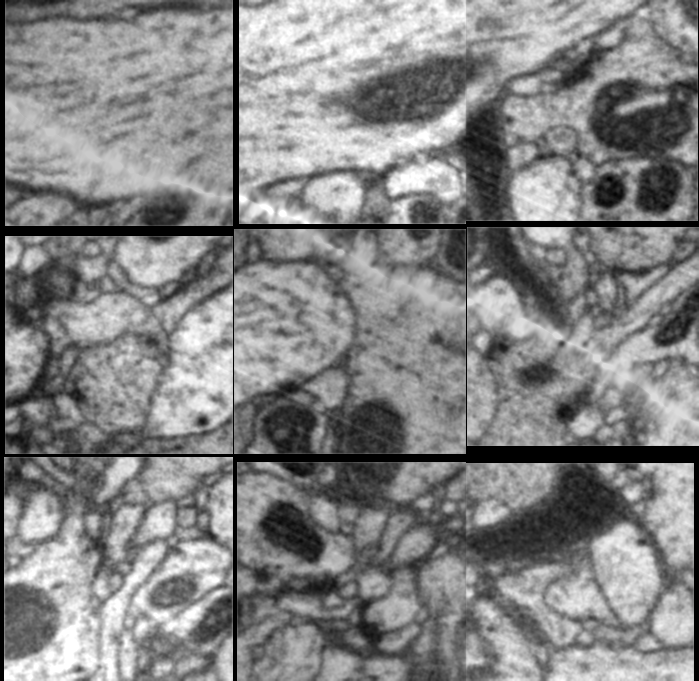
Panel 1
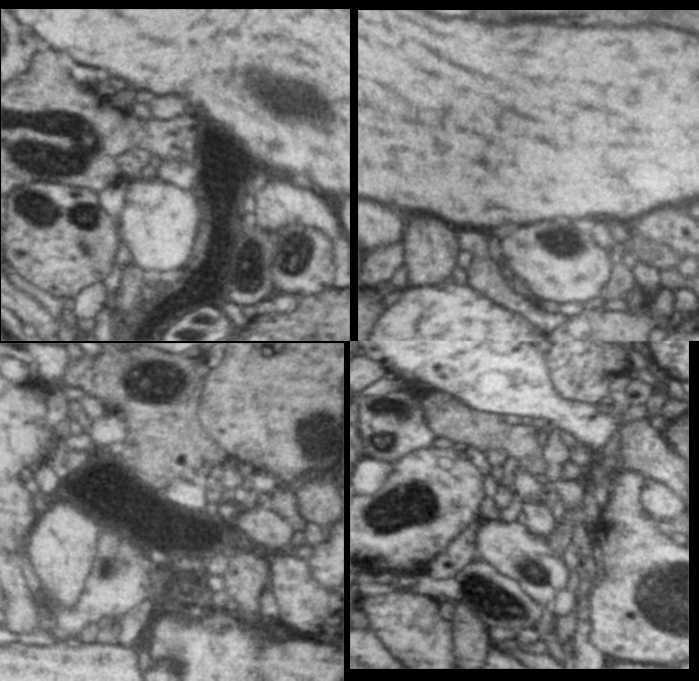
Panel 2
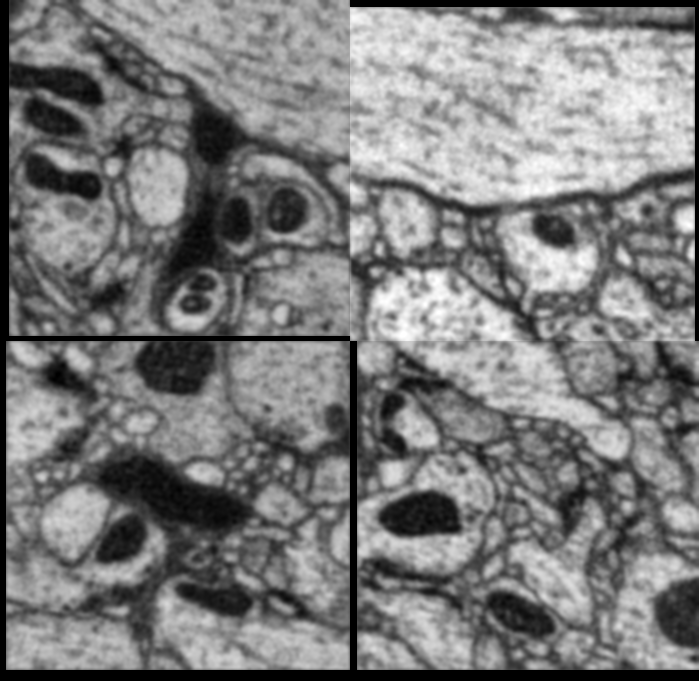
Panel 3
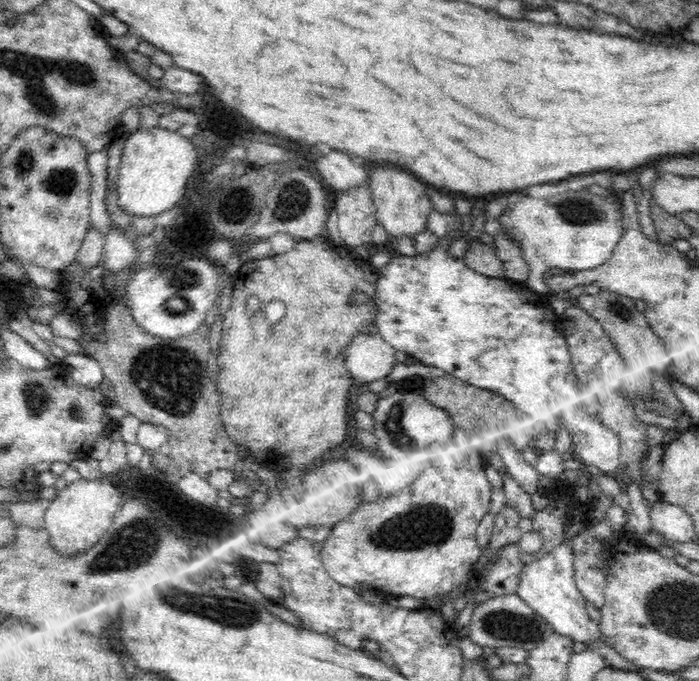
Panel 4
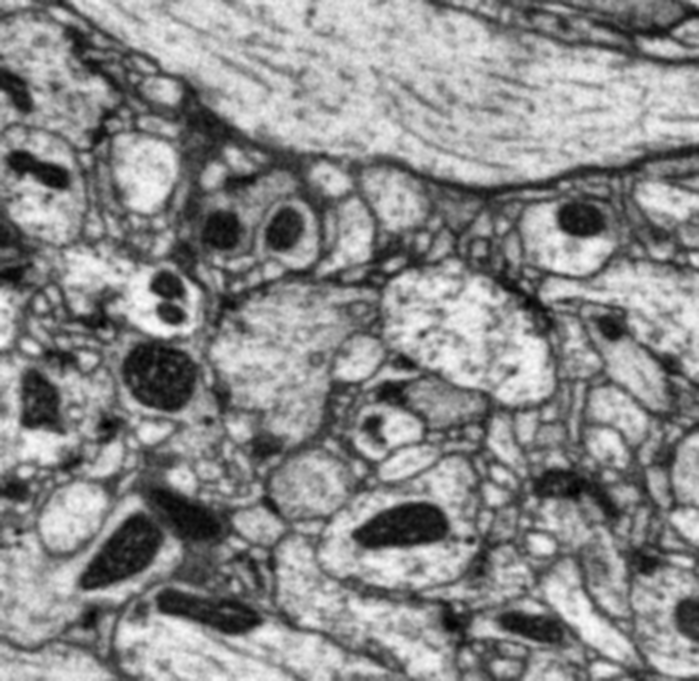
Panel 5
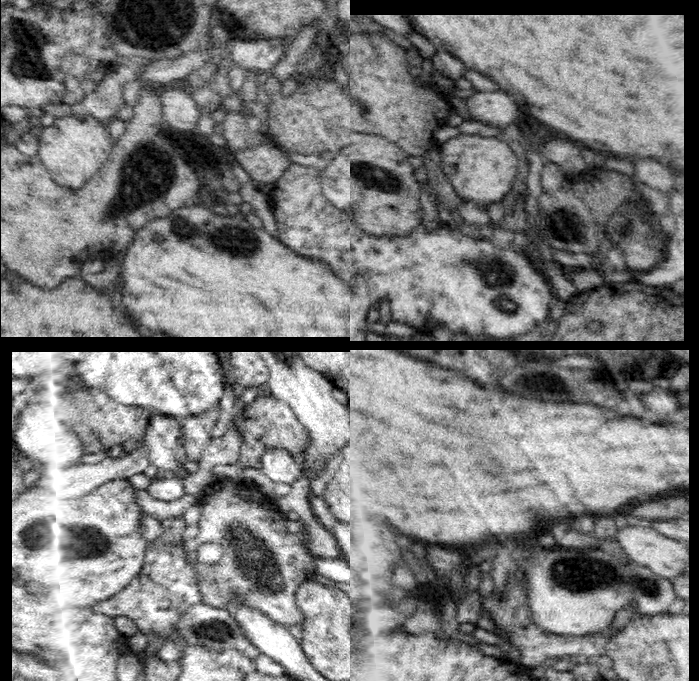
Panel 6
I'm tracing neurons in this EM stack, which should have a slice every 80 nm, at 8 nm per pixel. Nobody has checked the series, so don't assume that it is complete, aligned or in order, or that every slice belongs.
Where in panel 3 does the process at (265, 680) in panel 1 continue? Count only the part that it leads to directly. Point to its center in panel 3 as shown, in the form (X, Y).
(431, 625)

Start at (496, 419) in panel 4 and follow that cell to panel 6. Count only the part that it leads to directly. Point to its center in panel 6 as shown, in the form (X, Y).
(102, 425)

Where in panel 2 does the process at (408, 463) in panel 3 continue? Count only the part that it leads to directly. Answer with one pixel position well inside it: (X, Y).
(368, 473)

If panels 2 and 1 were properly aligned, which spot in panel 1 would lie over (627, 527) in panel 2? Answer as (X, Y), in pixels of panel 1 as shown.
(68, 549)

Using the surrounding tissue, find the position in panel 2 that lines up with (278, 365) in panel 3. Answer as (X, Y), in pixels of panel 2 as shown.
(258, 388)

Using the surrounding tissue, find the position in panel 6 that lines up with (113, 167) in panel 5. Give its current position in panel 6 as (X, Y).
(450, 175)

